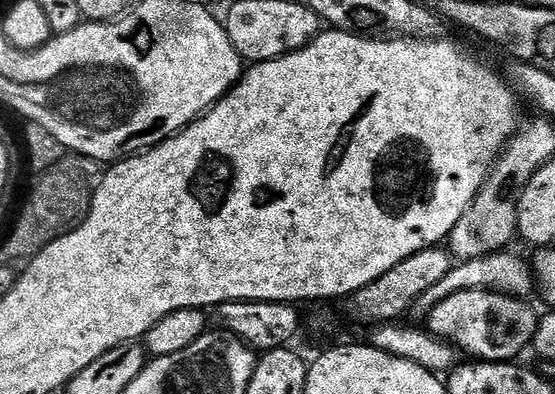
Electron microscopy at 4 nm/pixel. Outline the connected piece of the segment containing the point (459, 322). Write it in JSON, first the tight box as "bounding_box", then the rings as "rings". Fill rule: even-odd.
{"bounding_box":[428,289,538,363],"rings":[[[463,289],[438,303],[428,312],[428,332],[469,353],[469,358],[480,361],[512,363],[524,348],[536,339],[538,313],[528,306],[527,300],[495,293],[493,289]]]}

